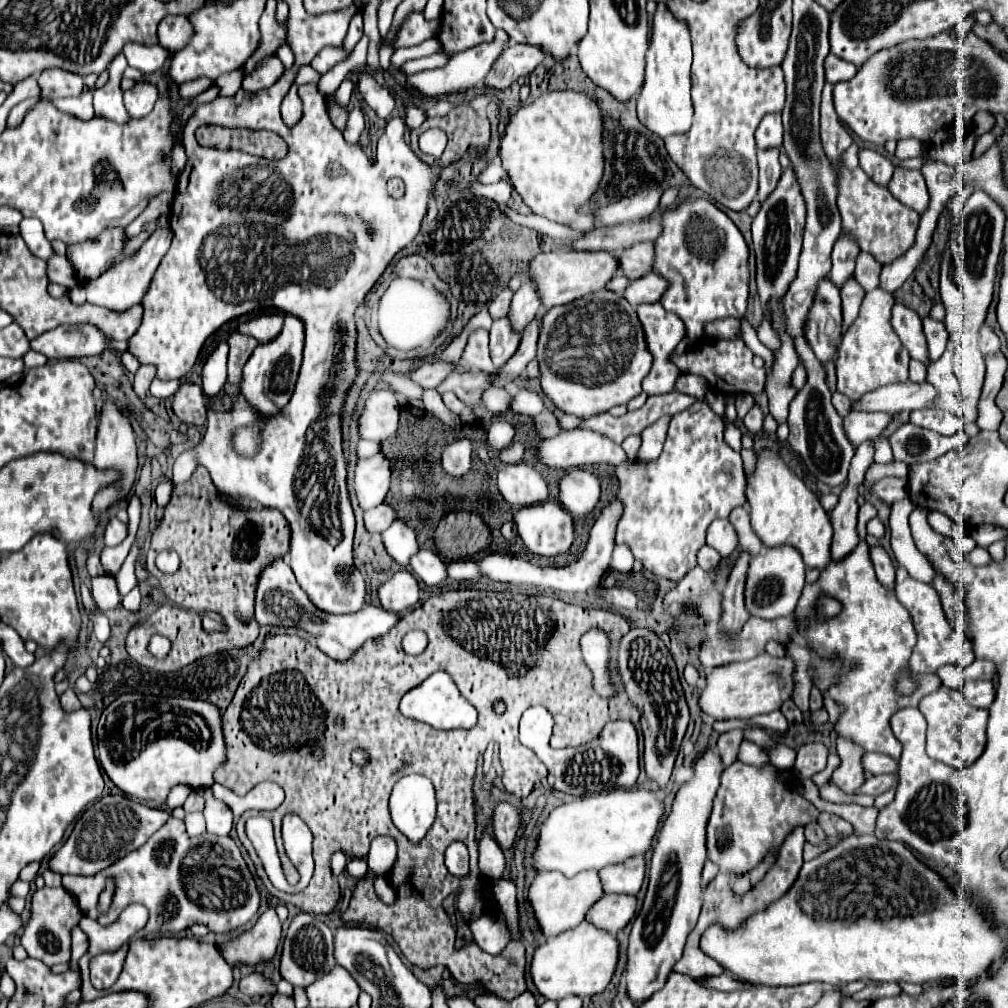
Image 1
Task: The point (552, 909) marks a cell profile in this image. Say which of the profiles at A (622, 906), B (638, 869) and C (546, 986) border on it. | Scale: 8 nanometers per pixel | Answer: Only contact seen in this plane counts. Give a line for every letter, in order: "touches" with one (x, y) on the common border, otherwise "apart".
A: touches (593, 905)
B: touches (601, 882)
C: touches (566, 929)

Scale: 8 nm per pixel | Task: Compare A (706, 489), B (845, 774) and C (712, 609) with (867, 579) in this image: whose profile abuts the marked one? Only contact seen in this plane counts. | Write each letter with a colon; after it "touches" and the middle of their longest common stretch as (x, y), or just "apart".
A: apart
B: touches (851, 741)
C: apart

